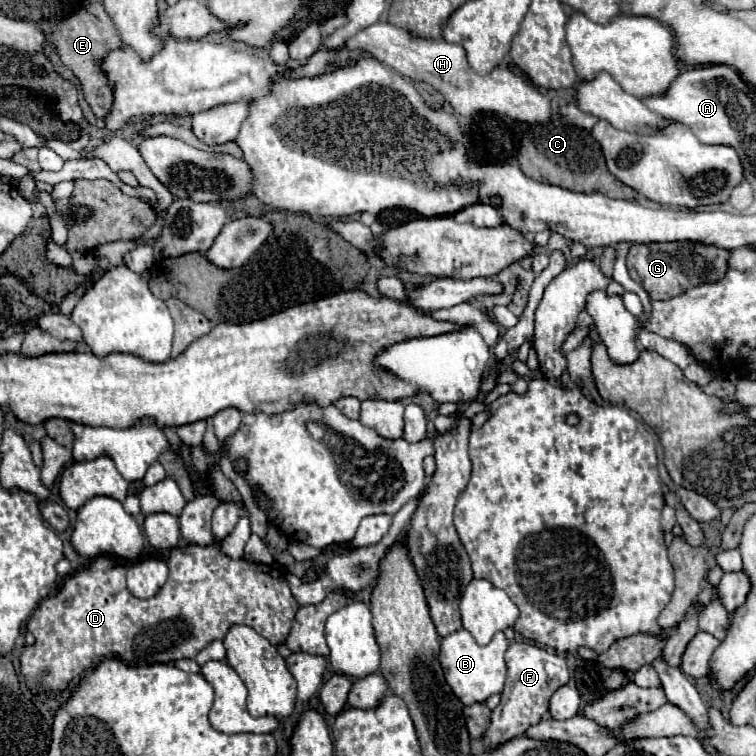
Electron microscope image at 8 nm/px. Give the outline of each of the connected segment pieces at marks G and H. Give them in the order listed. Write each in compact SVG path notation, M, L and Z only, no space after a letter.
M665 242L665 244L633 244L627 254L629 276L639 282L651 298L667 300L669 296L677 296L687 288L693 288L703 282L717 282L727 272L729 252L697 244L697 242Z
M379 20L367 28L361 28L355 36L343 42L345 50L363 50L369 52L373 58L383 62L385 66L397 70L411 80L425 80L433 88L437 88L447 102L455 108L461 116L471 116L475 112L497 112L509 116L511 120L521 122L549 122L559 118L557 112L551 108L551 100L545 92L535 88L531 82L523 80L521 76L513 74L509 68L495 66L489 74L477 74L469 62L467 52L459 44L449 44L445 40L421 38L409 30L393 26L387 20Z

